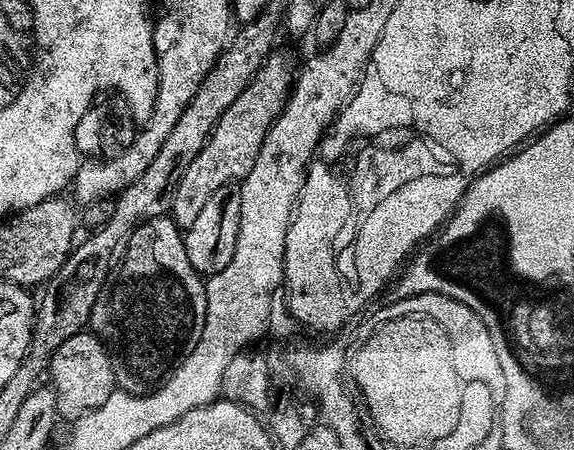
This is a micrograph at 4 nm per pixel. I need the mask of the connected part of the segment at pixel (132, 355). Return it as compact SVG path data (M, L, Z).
M168 215L150 218L132 232L123 254L104 280L98 299L88 319L95 333L112 355L116 367L116 383L127 393L151 393L159 389L171 373L176 372L198 347L202 327L208 324L208 291L206 281L192 267L185 249L183 232Z

